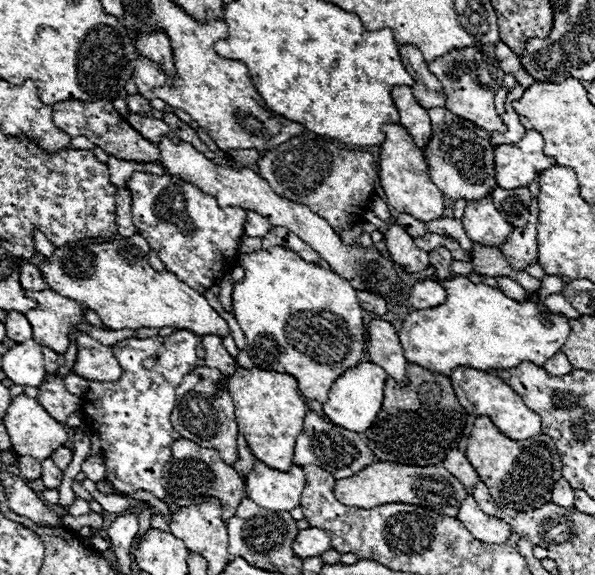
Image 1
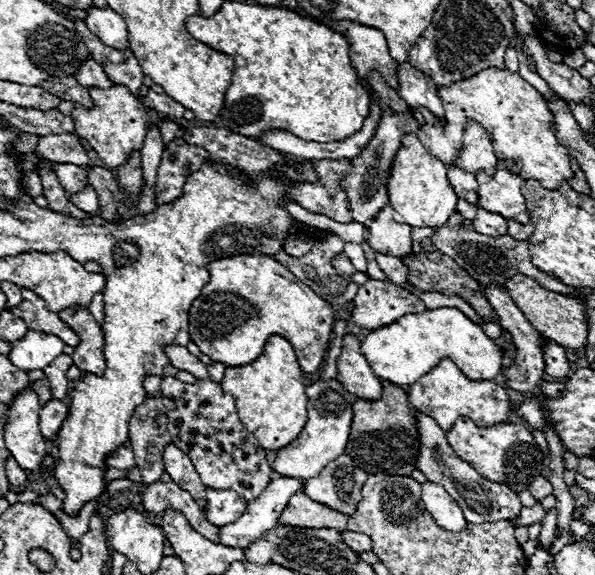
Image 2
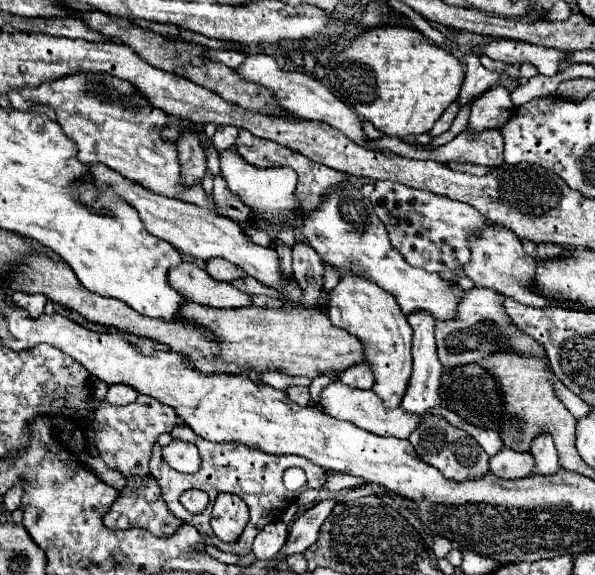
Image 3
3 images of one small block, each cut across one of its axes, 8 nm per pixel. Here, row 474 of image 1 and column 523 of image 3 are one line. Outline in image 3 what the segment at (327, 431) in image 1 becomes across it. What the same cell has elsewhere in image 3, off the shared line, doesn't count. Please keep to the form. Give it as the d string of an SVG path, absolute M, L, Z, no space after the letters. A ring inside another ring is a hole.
M472 288L460 300L460 304L456 308L456 316L452 320L436 322L434 336L436 336L438 360L442 362L442 366L454 368L454 366L480 362L494 350L516 350L520 354L540 356L546 360L544 348L536 340L526 336L518 326L512 324L502 302L504 302L504 296L498 292L490 292L488 288Z

